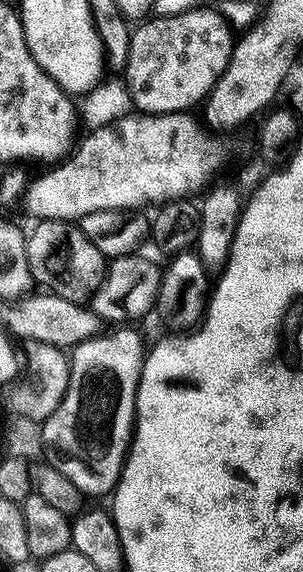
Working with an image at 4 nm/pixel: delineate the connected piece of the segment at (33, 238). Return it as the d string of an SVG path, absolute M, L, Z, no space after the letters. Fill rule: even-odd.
M45 220L35 226L37 228L26 236L31 279L36 284L49 284L48 288L55 295L74 304L87 301L104 281L106 257L90 238L84 236L79 227L69 226L62 220Z

